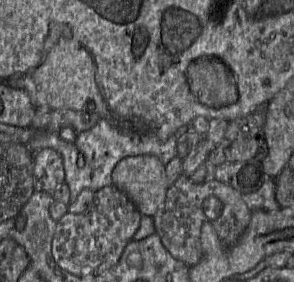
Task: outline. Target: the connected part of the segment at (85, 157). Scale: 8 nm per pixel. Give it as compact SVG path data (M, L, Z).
M101 118L92 128L77 133L73 141L64 140L56 133L38 131L26 145L33 152L43 148L52 148L60 153L63 159L65 183L70 190L70 203L73 203L85 188L96 192L113 184L112 171L116 164L125 157L153 155L166 166L177 156L178 138L179 133L175 133L167 140L161 141L153 133L118 129L108 120Z

